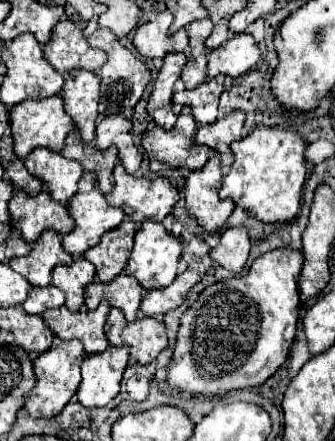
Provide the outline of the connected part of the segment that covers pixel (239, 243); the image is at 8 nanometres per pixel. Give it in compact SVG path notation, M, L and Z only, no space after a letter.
M245 227L225 229L217 247L211 249L213 261L231 273L241 273L247 257L249 257L249 235Z

